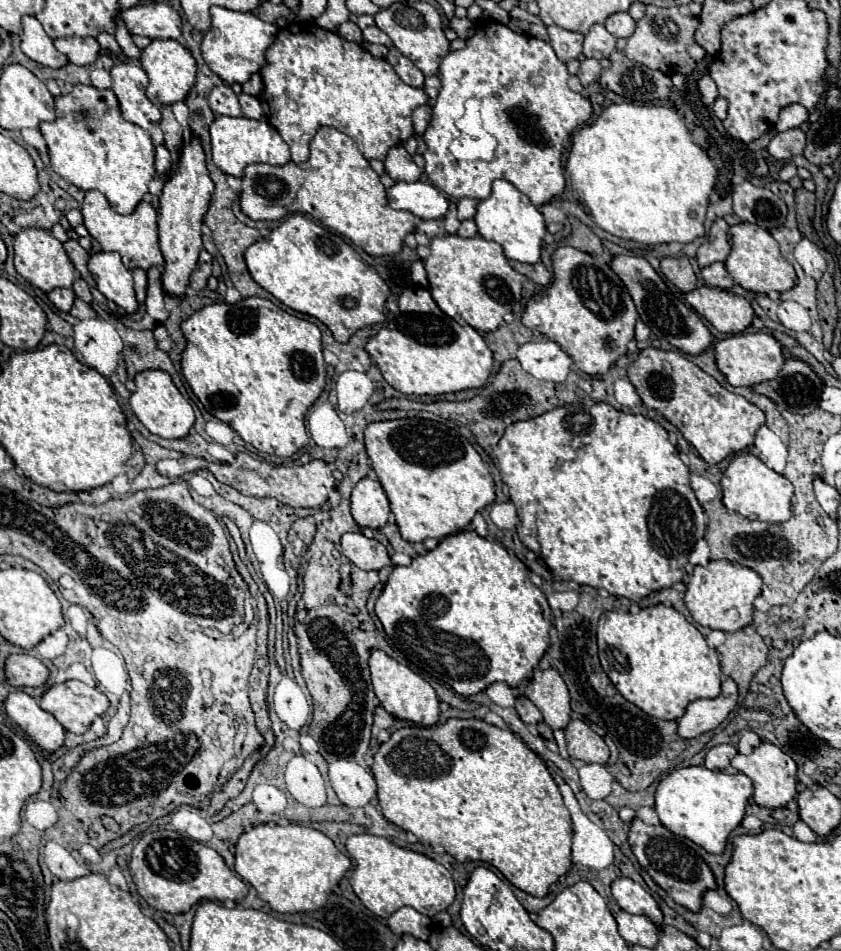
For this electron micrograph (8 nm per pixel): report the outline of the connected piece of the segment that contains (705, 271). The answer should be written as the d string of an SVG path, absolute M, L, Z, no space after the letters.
M714 262L706 268L702 268L702 278L708 286L714 286L714 288L722 288L722 290L730 290L734 286L734 280L730 278L728 270L724 268L722 262Z

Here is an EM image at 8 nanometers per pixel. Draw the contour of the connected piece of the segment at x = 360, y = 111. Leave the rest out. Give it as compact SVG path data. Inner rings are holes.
M294 22L280 28L278 38L266 52L266 62L268 66L260 72L264 84L261 93L264 98L260 104L266 120L290 146L291 159L295 163L308 160L310 142L318 126L334 126L354 138L366 160L384 160L392 146L402 146L414 134L412 112L428 102L428 94L422 88L404 84L386 60L378 60L356 42L348 42L336 32L324 30L310 22Z

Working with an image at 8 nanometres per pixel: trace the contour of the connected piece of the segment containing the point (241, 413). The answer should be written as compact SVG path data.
M252 296L236 304L204 306L182 324L182 332L188 340L182 352L182 374L212 416L226 422L246 444L266 454L288 458L308 444L304 416L326 384L320 330L314 322L298 318L270 300Z

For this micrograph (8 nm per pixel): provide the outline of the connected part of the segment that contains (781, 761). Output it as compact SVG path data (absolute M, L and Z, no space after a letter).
M760 742L750 754L736 754L732 758L732 766L746 774L754 784L754 802L764 808L782 808L796 796L796 762L784 754L778 746L770 742Z

